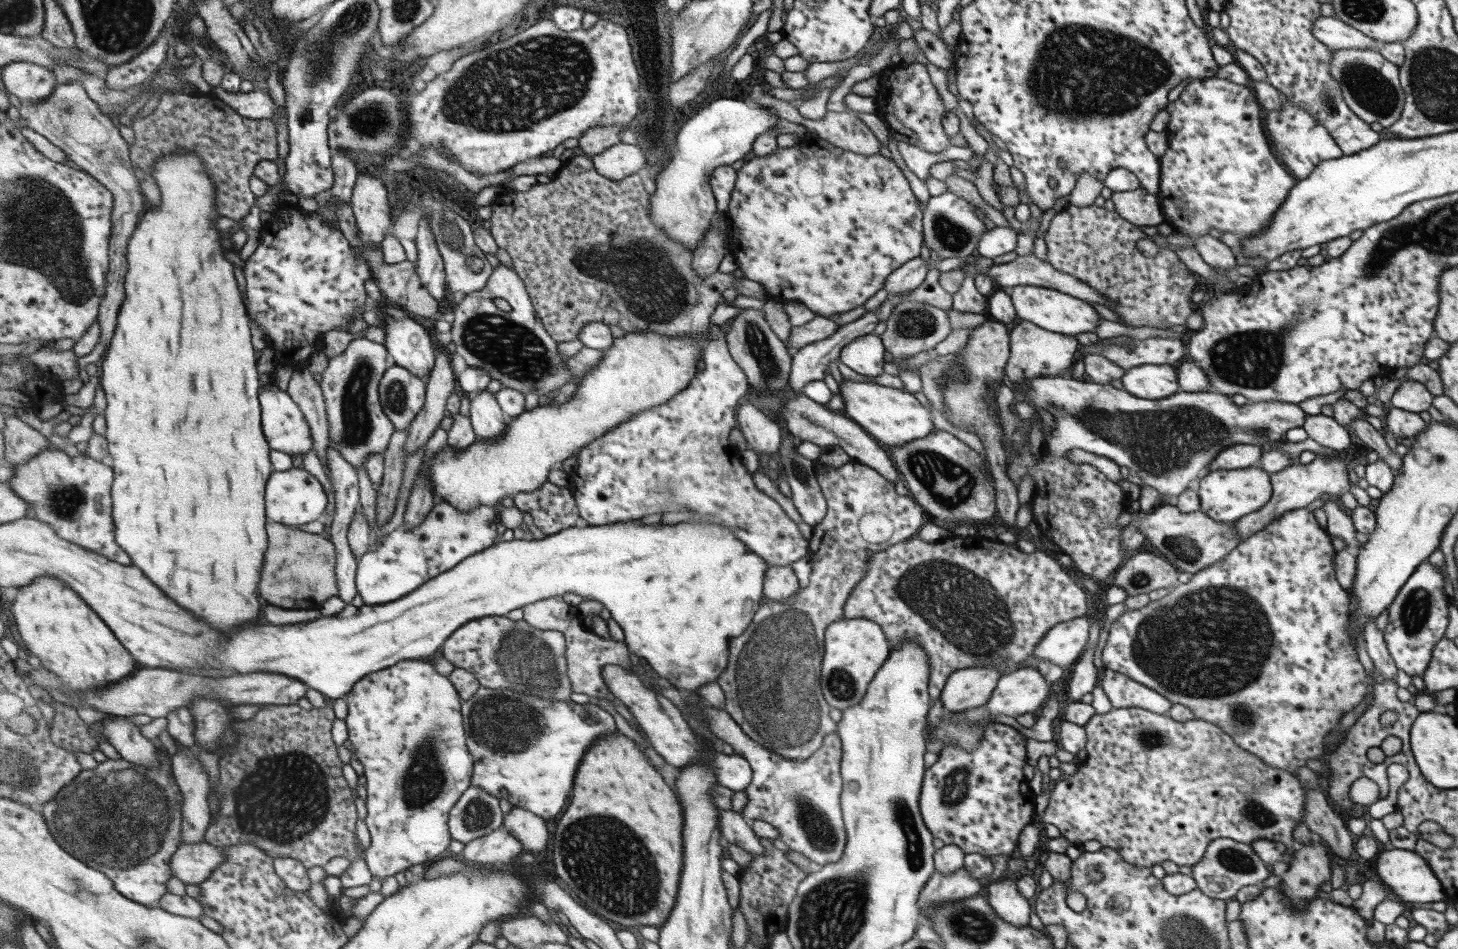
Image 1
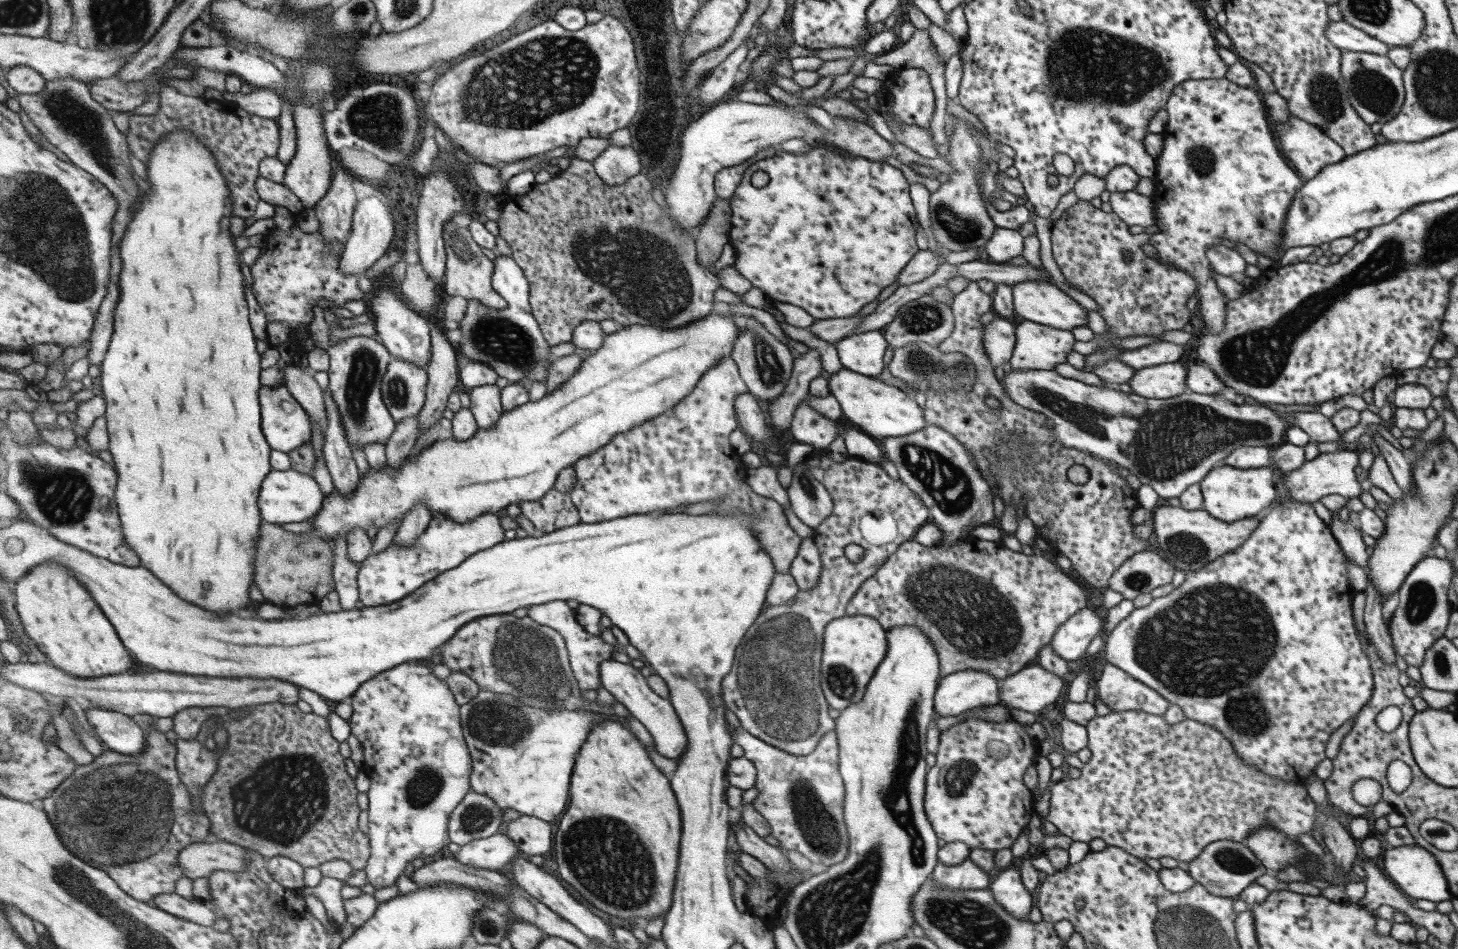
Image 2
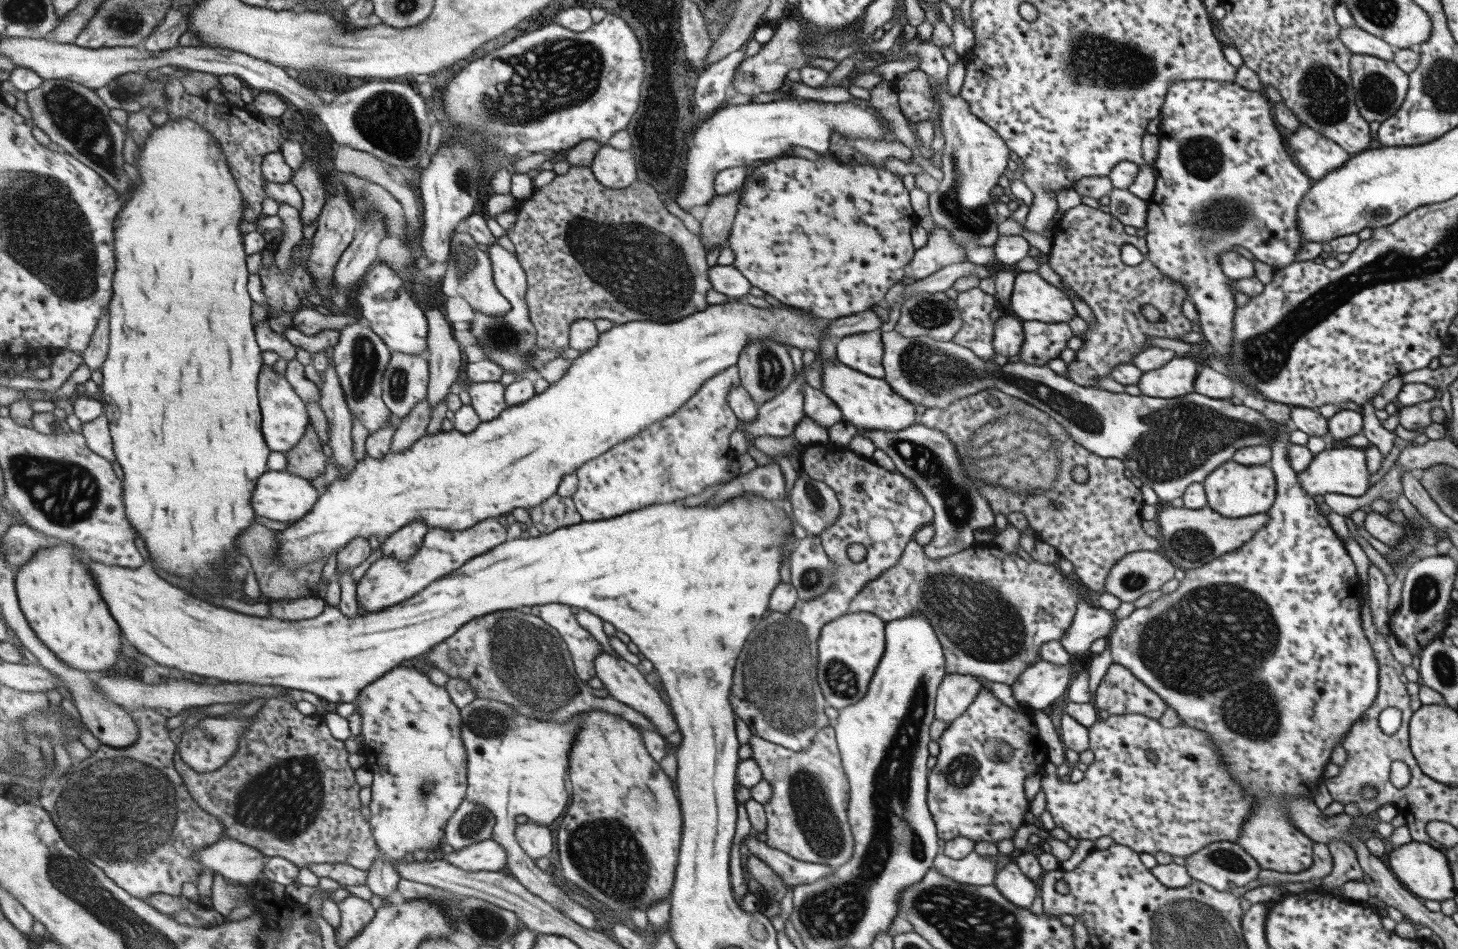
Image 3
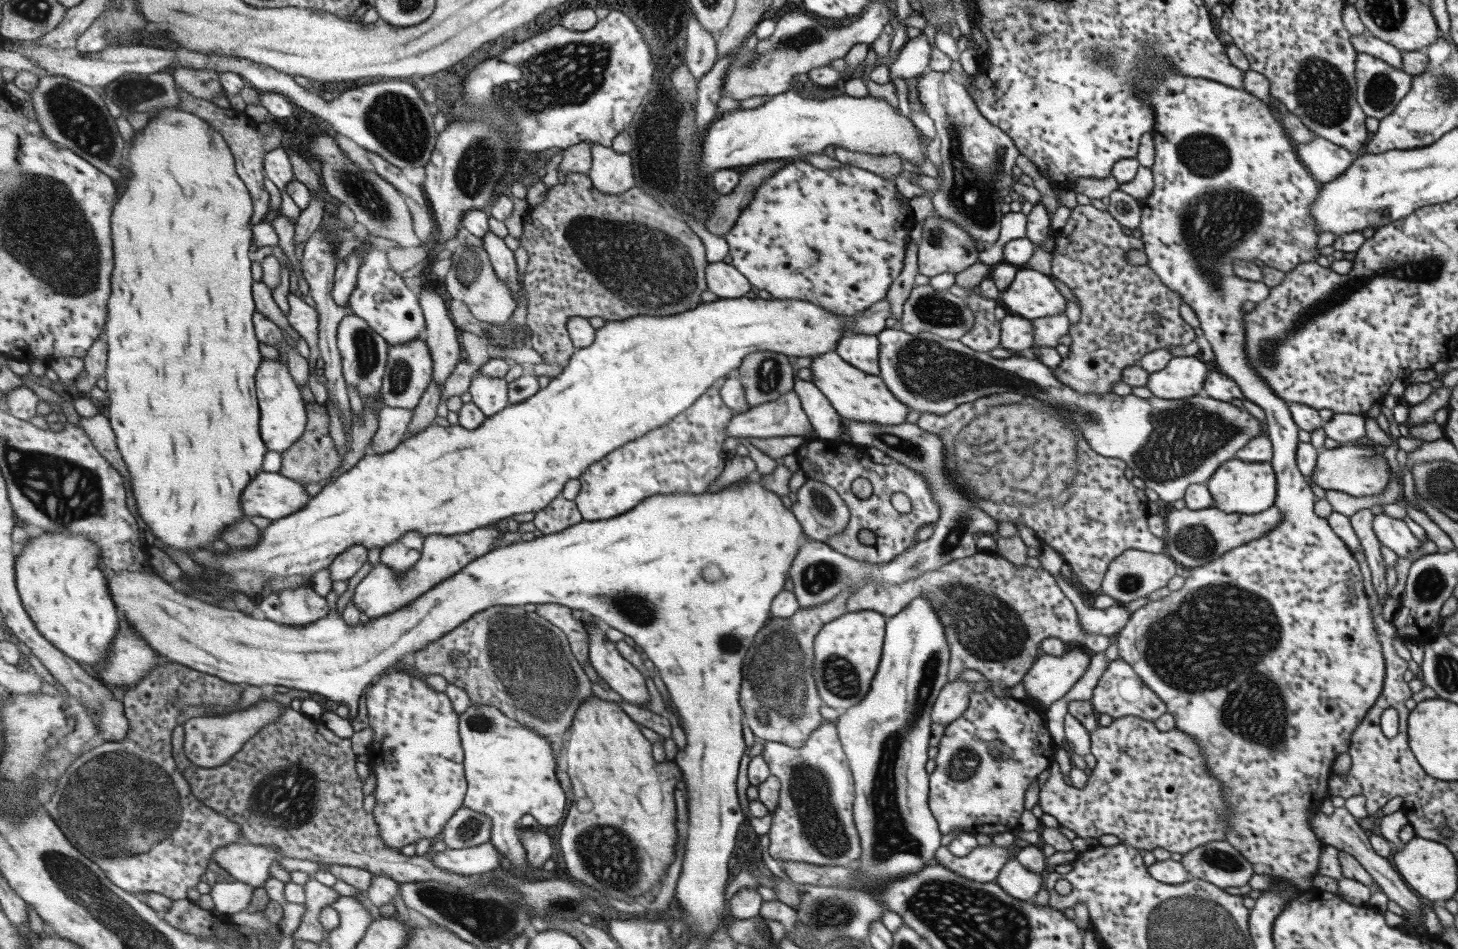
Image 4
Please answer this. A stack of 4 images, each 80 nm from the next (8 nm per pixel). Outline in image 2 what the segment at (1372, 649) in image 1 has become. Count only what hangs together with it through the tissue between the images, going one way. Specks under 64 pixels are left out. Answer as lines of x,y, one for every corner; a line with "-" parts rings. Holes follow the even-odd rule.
1367,584
1363,593
1366,595
1363,622
1373,648
1375,648
1375,654
1385,662
1385,666
1395,664
1388,626
1383,622
1383,616
1381,615
1382,599
1379,598
1373,584

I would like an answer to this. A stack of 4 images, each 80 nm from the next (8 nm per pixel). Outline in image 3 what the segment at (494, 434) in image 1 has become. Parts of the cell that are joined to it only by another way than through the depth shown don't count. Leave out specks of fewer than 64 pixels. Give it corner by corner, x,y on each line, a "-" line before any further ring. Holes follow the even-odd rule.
481,381
470,384
468,391
472,405
482,418
482,422
495,420
507,407
506,386
501,382

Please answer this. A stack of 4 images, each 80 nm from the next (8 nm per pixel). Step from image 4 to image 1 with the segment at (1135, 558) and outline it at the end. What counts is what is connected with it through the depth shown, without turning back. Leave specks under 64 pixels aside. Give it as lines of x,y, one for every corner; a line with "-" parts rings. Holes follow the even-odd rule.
1151,549
1131,556
1115,571
1111,587
1119,587
1127,596
1171,589
1177,582
1178,570

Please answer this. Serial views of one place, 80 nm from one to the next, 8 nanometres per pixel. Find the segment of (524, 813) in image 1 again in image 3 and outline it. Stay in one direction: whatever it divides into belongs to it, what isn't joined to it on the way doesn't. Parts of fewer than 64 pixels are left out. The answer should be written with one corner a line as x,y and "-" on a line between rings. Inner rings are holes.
528,819
526,823
518,824
516,836
523,850
533,860
549,856
555,848
553,832
542,823

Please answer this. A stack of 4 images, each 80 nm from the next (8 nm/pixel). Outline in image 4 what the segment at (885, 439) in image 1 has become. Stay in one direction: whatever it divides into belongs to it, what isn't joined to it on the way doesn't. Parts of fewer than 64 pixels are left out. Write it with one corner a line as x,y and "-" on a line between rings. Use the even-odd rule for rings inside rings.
835,351
815,355
808,369
811,371
810,383
828,399
839,417
880,425
900,425
905,422
908,408
887,390
879,375
867,374
847,364

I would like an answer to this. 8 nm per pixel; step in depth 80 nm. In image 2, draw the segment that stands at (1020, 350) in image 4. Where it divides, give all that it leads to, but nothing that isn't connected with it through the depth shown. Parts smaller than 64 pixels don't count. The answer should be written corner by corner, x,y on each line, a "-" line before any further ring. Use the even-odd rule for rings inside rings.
994,318
984,325
982,345
992,369
999,365
1006,367
1011,358
1015,344
1014,327
1015,323
1009,319
999,318

